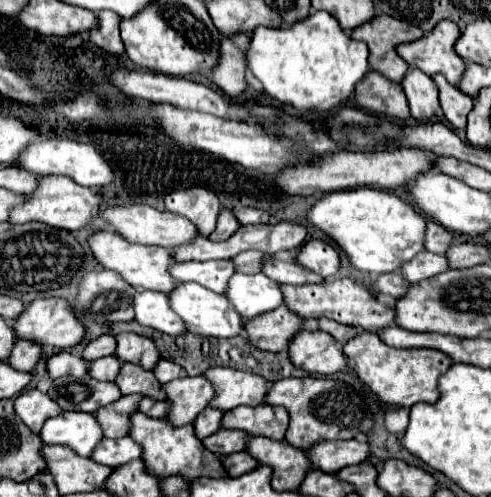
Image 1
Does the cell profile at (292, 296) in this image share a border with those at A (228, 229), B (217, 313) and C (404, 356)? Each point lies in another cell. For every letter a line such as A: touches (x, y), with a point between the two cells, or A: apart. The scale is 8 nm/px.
A: apart
B: apart
C: touches (369, 331)

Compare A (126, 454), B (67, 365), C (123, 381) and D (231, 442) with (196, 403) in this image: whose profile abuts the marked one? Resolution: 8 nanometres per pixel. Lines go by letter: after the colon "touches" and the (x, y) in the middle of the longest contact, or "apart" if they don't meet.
A: apart
B: apart
C: touches (164, 391)
D: apart

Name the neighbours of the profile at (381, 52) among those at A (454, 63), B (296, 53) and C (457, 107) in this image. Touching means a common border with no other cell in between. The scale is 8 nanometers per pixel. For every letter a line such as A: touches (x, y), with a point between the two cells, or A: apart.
A: touches (406, 42)
B: touches (366, 45)
C: apart

